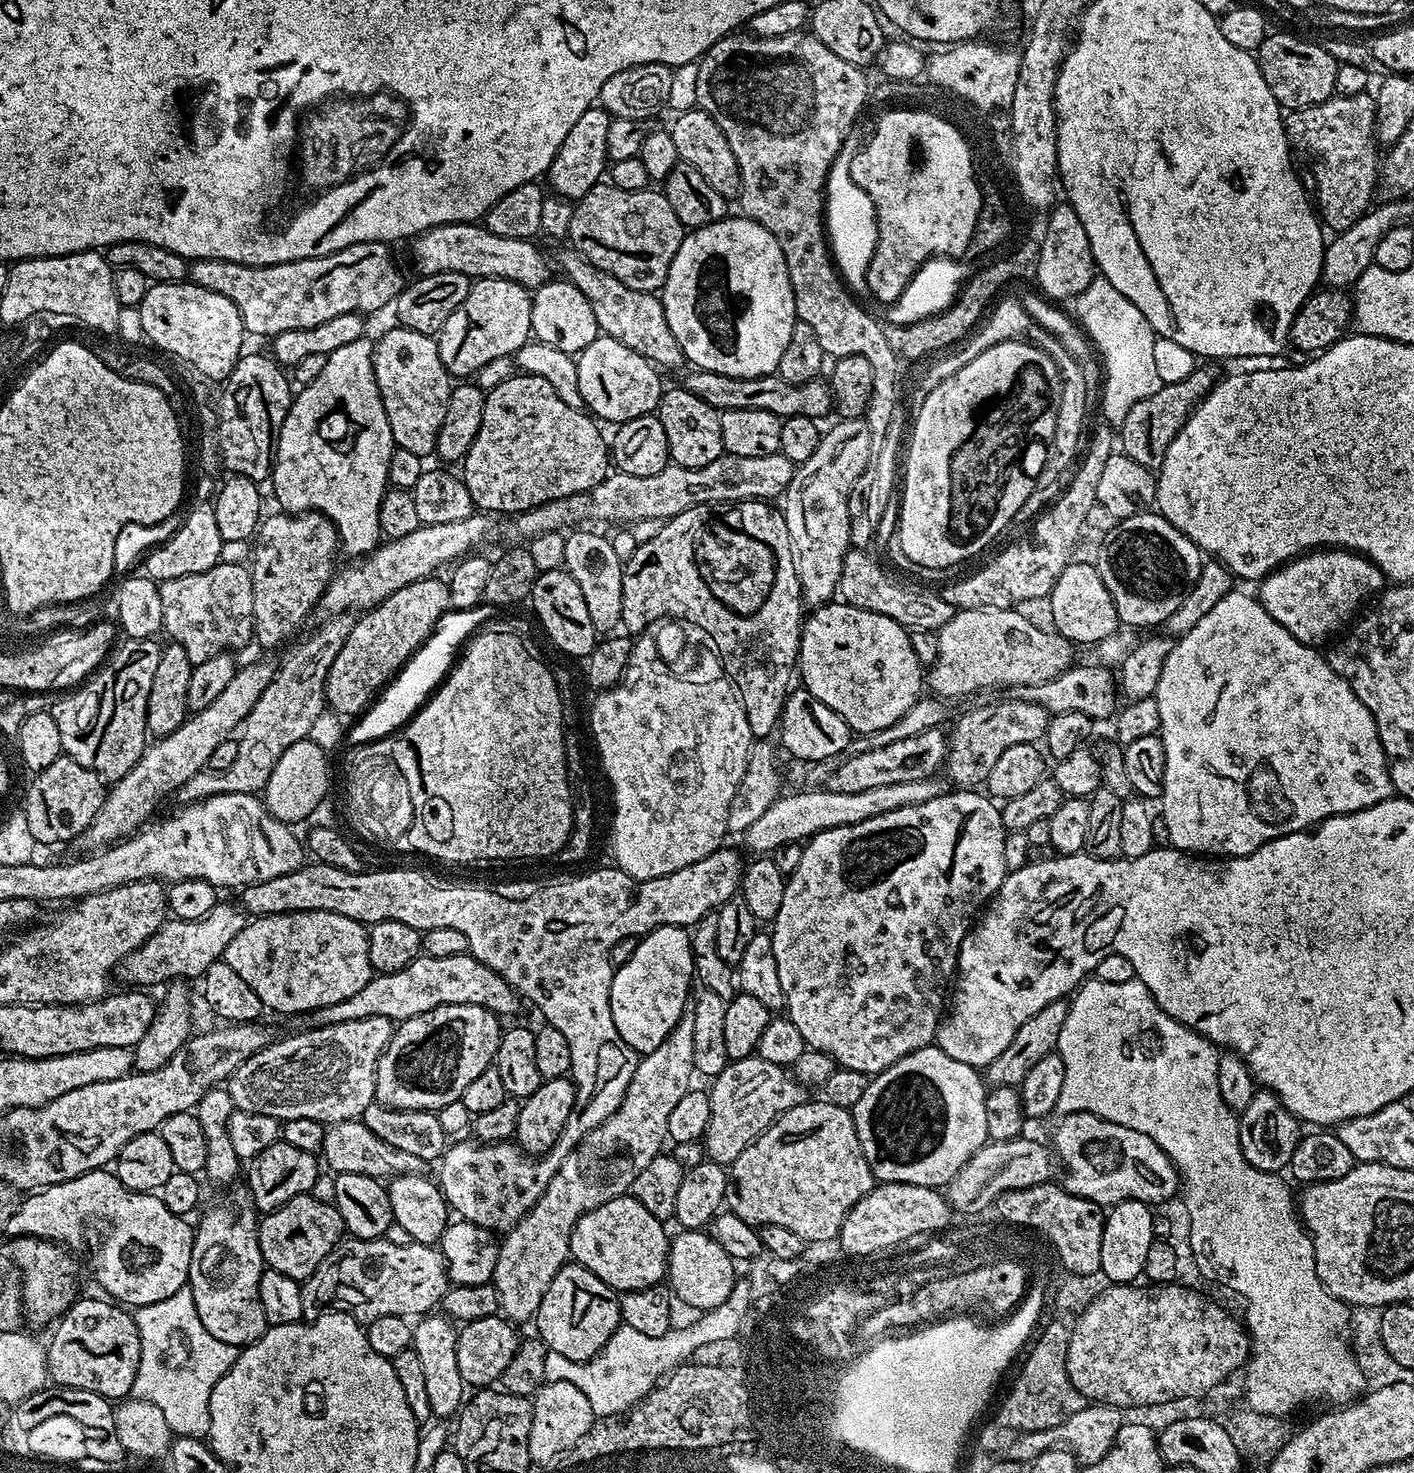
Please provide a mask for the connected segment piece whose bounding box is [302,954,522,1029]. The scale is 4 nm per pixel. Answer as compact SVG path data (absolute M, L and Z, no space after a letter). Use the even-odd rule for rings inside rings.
M421 954L414 962L410 962L410 966L402 966L402 970L373 975L372 980L366 982L366 986L362 986L362 990L358 990L358 994L353 994L351 998L346 998L343 1002L334 1002L334 1006L322 1006L313 1012L303 1013L302 1020L304 1020L305 1029L325 1028L328 1024L338 1022L354 1022L358 1018L386 1018L399 1022L414 1018L418 1014L426 1014L426 1010L434 1010L438 1006L454 1006L455 1004L482 1006L489 1008L501 1018L507 1018L519 1010L522 1000L506 982L506 978L502 978L502 974L490 970L490 966L478 962L478 958L474 958L471 954L454 958L430 958Z

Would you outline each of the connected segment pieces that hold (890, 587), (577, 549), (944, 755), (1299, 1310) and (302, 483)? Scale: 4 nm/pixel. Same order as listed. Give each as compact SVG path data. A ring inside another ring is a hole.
M852 548L844 556L838 592L845 603L890 617L911 631L938 632L956 615L958 610L952 603L946 602L943 595L918 592L898 584L870 555L863 549Z
M572 530L565 535L564 541L566 542L566 554L564 555L564 571L570 574L570 578L574 578L574 582L578 582L578 586L582 589L582 598L586 601L586 611L590 614L590 622L594 622L597 633L608 634L613 631L612 627L617 627L620 624L622 618L622 574L624 573L624 560L622 556L616 553L616 548L603 536L600 532L576 532L580 530Z
M931 728L922 734L914 734L914 738L902 738L898 742L890 742L890 746L878 746L865 752L852 752L847 758L841 759L833 772L826 776L826 787L829 792L838 794L862 794L862 790L871 790L877 786L890 786L894 782L914 782L935 777L936 772L945 767L948 758L948 736L940 728Z
M1089 978L1076 989L1071 997L1066 1022L1062 1026L1062 1034L1058 1034L1056 1051L1062 1058L1062 1066L1066 1066L1066 1078L1062 1081L1062 1094L1058 1094L1056 1112L1060 1116L1069 1116L1075 1112L1089 1112L1103 1120L1118 1122L1118 1126L1130 1126L1130 1130L1138 1130L1138 1134L1146 1134L1146 1138L1154 1138L1158 1146L1165 1152L1172 1165L1180 1173L1182 1181L1182 1197L1188 1210L1190 1210L1191 1229L1190 1247L1197 1262L1197 1270L1201 1276L1210 1278L1221 1289L1229 1293L1236 1292L1241 1288L1240 1296L1246 1305L1246 1331L1250 1337L1250 1355L1246 1361L1246 1384L1244 1385L1244 1397L1247 1407L1258 1414L1268 1414L1290 1417L1295 1408L1300 1408L1303 1404L1308 1404L1311 1400L1333 1400L1333 1405L1344 1406L1357 1399L1365 1391L1364 1375L1358 1366L1356 1356L1352 1352L1350 1343L1350 1308L1343 1304L1341 1300L1335 1300L1330 1293L1322 1286L1318 1278L1318 1270L1312 1266L1308 1268L1300 1264L1300 1259L1306 1262L1312 1260L1314 1246L1309 1242L1308 1233L1298 1215L1297 1205L1294 1203L1294 1192L1283 1184L1281 1177L1277 1173L1266 1173L1255 1169L1243 1157L1242 1148L1239 1146L1239 1122L1237 1113L1232 1111L1226 1102L1222 1102L1222 1093L1218 1091L1218 1058L1220 1052L1217 1045L1212 1044L1204 1036L1198 1035L1194 1030L1190 1030L1182 1022L1170 1018L1154 1002L1150 990L1141 980L1134 979L1130 982L1102 982L1095 978ZM1280 1260L1288 1260L1288 1264L1280 1265ZM1284 1299L1284 1304L1268 1304L1272 1300Z
M361 338L354 342L349 342L347 346L338 346L338 350L330 353L326 366L322 366L322 374L318 374L318 378L314 378L314 382L303 385L295 393L290 410L286 414L283 424L278 428L278 439L274 444L274 467L270 477L270 485L276 491L276 500L281 504L283 511L288 514L297 512L321 512L333 526L336 527L336 535L338 537L339 547L348 558L359 558L366 556L368 553L376 549L376 545L381 543L380 527L378 526L378 506L382 504L382 498L388 491L390 485L388 483L388 471L390 470L390 454L393 450L392 435L390 434L390 422L386 418L386 410L382 406L382 398L378 390L378 382L374 374L374 366L372 365L373 341L368 338Z

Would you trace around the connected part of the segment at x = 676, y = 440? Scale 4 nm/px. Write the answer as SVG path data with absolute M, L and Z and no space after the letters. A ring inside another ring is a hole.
M683 386L665 387L660 394L658 415L662 422L662 430L666 430L666 446L671 463L687 468L710 466L714 458L725 455L722 442L722 422L720 412L708 405Z

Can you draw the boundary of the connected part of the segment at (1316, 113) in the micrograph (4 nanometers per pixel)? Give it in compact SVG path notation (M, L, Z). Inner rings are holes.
M1368 92L1362 94L1354 94L1353 96L1333 95L1330 100L1323 100L1320 104L1315 104L1309 108L1298 108L1287 113L1284 130L1288 133L1288 142L1293 149L1299 150L1304 148L1306 155L1312 159L1312 176L1316 179L1316 192L1320 195L1320 204L1318 200L1318 215L1325 225L1333 224L1334 229L1340 230L1354 225L1360 218L1373 207L1374 197L1376 196L1376 178L1380 175L1381 157L1376 156L1376 148L1378 149L1378 129L1376 126L1376 102Z

